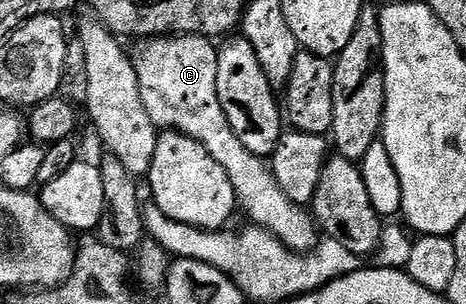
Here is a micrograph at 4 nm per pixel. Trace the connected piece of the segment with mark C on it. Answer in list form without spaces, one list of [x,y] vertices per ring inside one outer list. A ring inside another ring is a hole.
[[[180,34],[178,36],[160,36],[158,38],[145,38],[134,43],[135,47],[130,47],[129,53],[131,63],[137,74],[137,84],[141,90],[141,101],[145,110],[149,114],[150,120],[163,130],[176,130],[178,134],[184,134],[200,142],[225,168],[229,180],[235,189],[237,206],[240,211],[251,217],[250,221],[254,225],[260,226],[263,230],[268,230],[277,240],[281,240],[283,246],[288,246],[290,250],[295,250],[298,254],[303,254],[307,250],[312,250],[317,245],[321,237],[321,231],[316,225],[314,217],[302,205],[294,203],[281,190],[276,182],[268,163],[259,158],[229,128],[229,120],[225,120],[225,112],[221,112],[221,103],[217,98],[217,56],[219,51],[216,43],[212,39],[201,34]]]

